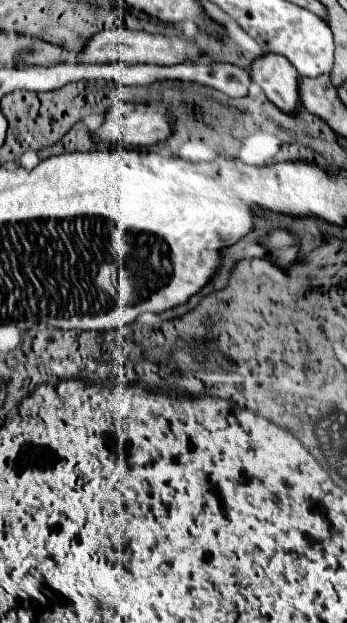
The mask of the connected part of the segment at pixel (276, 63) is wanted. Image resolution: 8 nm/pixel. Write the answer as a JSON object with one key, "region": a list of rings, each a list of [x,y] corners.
{"region":[[[267,54],[267,56],[257,58],[251,66],[251,78],[263,88],[265,96],[281,112],[289,116],[297,114],[301,106],[301,98],[299,98],[299,78],[301,76],[291,66],[291,62],[287,62],[287,58],[279,54]]]}

